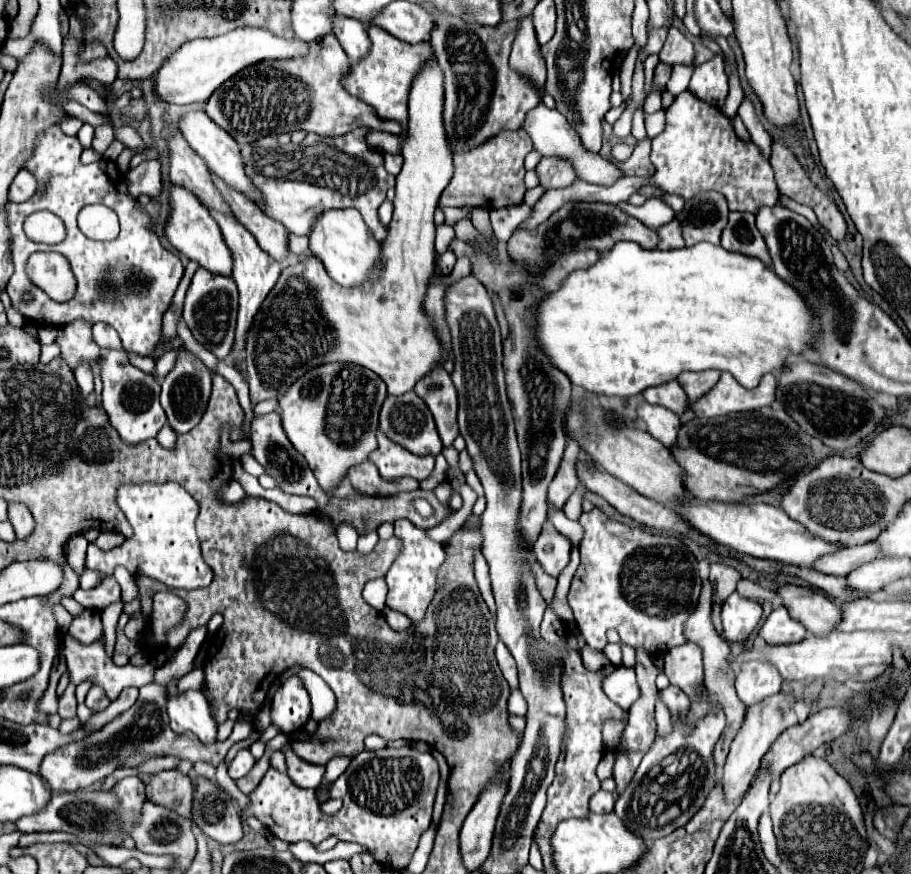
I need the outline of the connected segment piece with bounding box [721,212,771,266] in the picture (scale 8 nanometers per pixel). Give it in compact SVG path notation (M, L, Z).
M729 212L727 226L721 234L721 246L747 256L755 256L771 266L771 258L763 236L755 228L755 216L749 212Z

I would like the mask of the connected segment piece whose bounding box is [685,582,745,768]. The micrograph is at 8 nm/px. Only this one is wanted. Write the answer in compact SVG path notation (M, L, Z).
M707 582L707 584L703 584L697 610L685 622L685 638L689 642L695 642L695 644L701 646L701 650L703 650L703 664L705 664L705 686L709 686L709 698L713 698L713 702L717 702L717 706L721 706L721 710L725 712L725 718L727 718L727 726L725 726L725 730L723 730L717 746L713 748L713 760L721 768L725 764L727 754L729 754L729 744L733 742L737 730L743 724L745 704L737 698L737 692L735 692L735 686L733 686L733 682L735 682L735 668L731 666L731 660L729 660L731 648L729 648L729 644L713 628L713 622L711 622L711 606L713 606L713 588Z

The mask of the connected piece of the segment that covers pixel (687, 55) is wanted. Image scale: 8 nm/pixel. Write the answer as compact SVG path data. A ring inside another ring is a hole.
M671 26L667 32L667 40L661 48L661 62L669 64L669 66L673 66L673 64L693 66L693 58L695 58L693 44L675 26Z

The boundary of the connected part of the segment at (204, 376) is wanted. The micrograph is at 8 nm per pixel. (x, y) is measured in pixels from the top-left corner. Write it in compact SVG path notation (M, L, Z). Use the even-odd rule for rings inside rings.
M183 346L177 352L179 352L177 354L177 366L173 366L173 370L161 382L161 406L167 414L169 426L177 434L185 434L185 432L193 430L201 422L201 416L205 414L209 394L211 394L213 372L195 354L187 352Z

